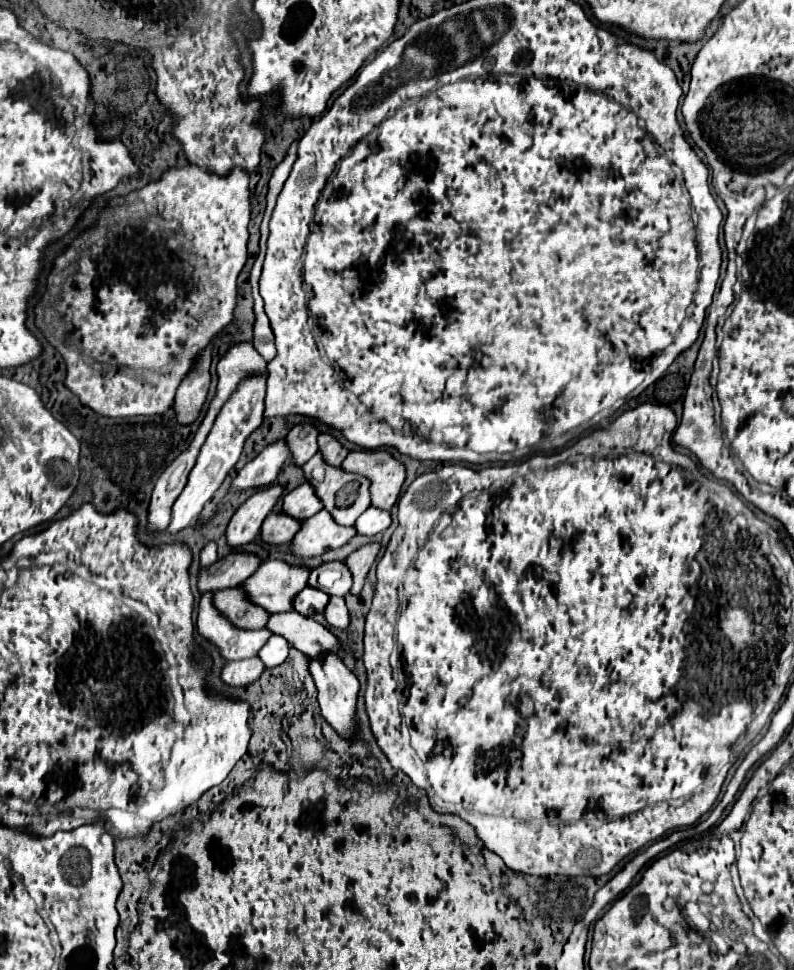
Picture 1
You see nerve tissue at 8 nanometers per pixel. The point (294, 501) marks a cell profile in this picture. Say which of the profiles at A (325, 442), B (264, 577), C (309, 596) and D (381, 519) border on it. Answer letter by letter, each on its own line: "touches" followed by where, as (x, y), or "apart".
A: apart
B: apart
C: apart
D: apart

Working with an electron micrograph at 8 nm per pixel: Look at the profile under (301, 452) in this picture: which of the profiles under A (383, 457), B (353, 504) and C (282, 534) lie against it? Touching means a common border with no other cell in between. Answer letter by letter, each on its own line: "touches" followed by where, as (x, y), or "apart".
A: apart
B: touches (310, 458)
C: apart

